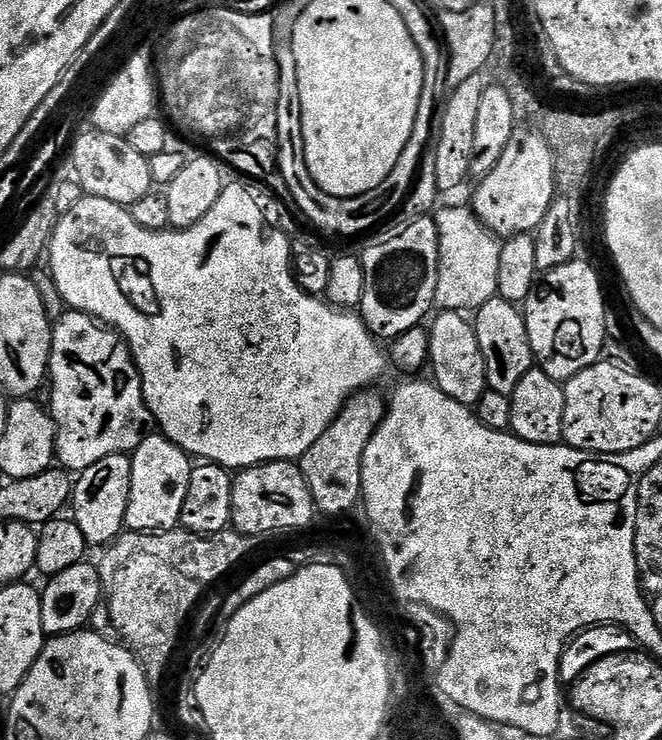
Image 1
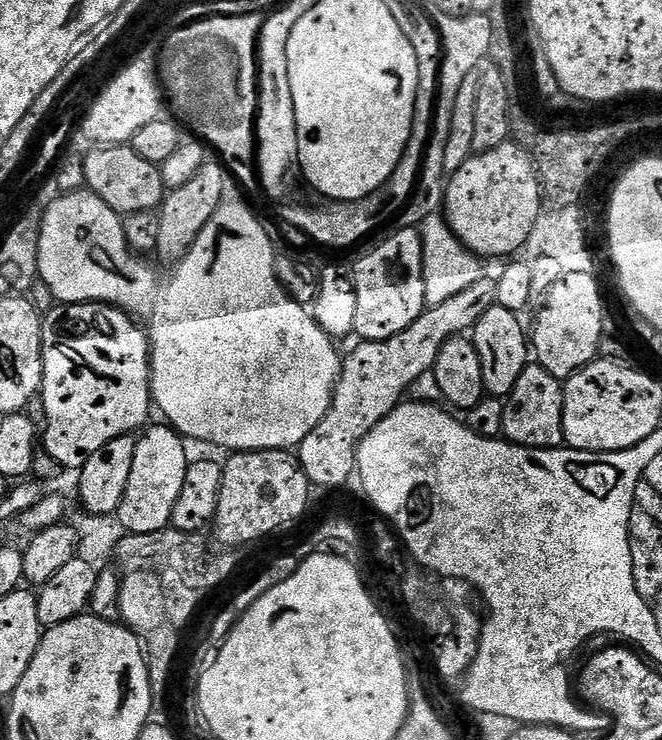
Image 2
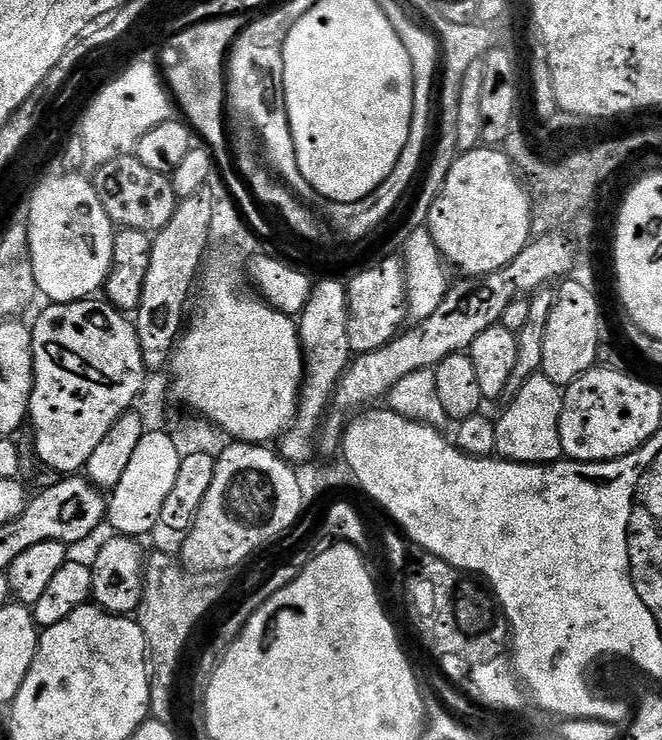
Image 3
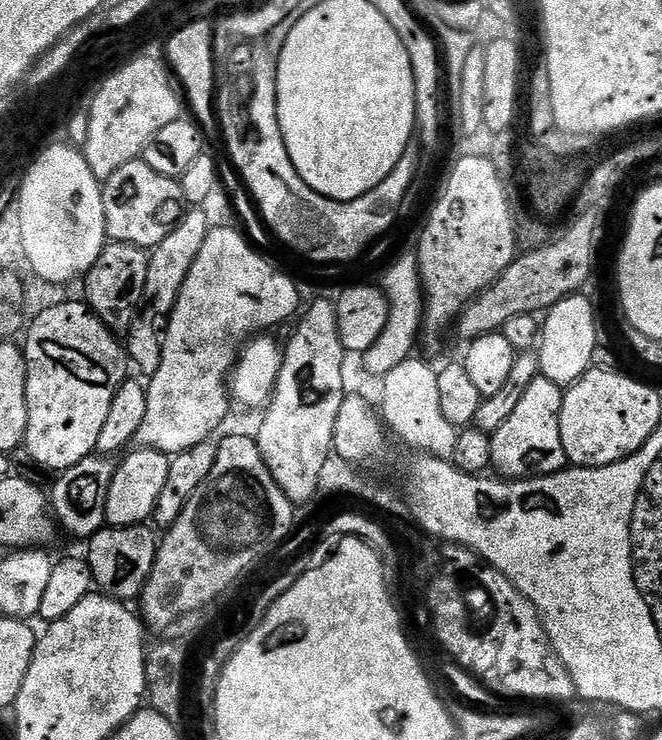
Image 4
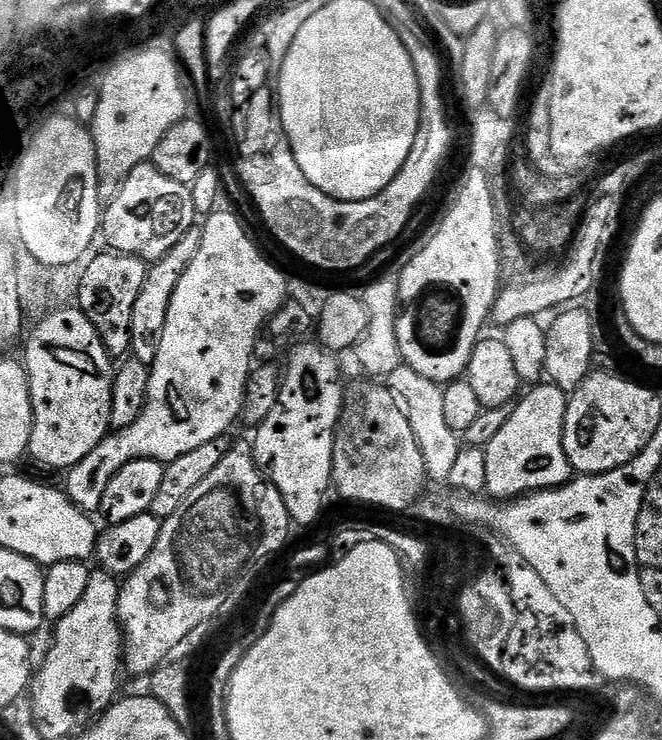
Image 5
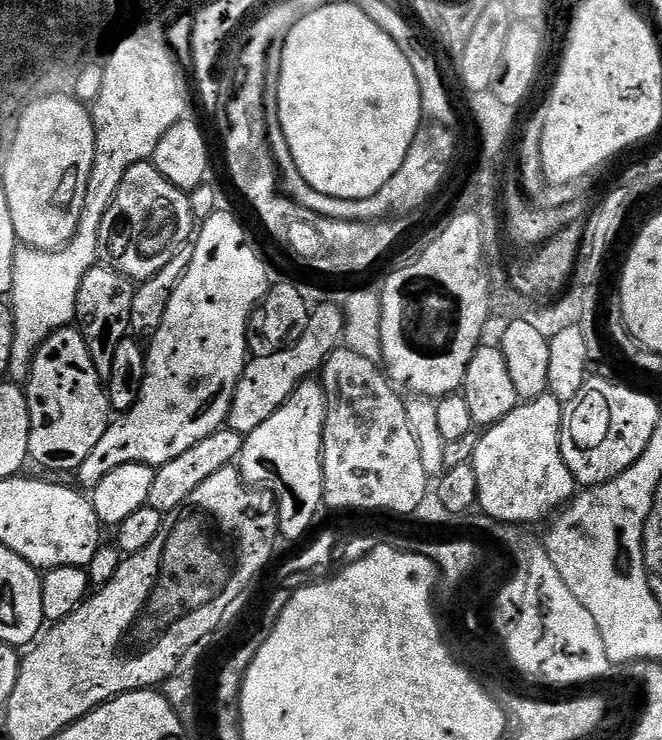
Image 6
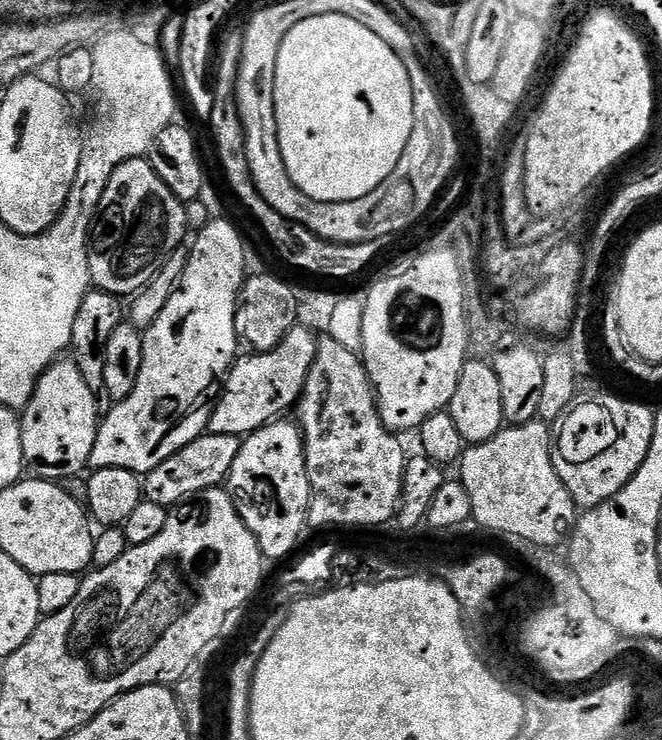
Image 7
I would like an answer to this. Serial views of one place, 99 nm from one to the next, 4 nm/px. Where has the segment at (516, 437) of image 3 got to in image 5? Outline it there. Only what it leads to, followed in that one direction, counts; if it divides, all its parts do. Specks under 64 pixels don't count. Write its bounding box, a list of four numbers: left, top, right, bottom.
[483,382,574,502]

